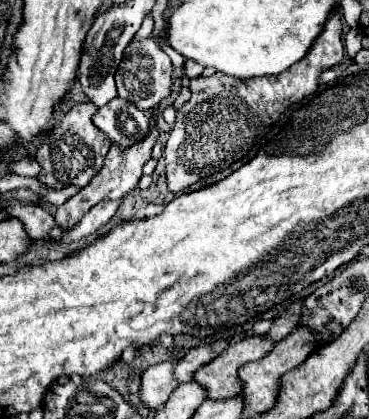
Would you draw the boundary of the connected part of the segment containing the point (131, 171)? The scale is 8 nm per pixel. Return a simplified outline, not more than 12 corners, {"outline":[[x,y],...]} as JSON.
{"outline":[[156,110],[150,134],[130,146],[112,146],[102,170],[56,212],[72,228],[102,200],[134,190],[158,138]]}

